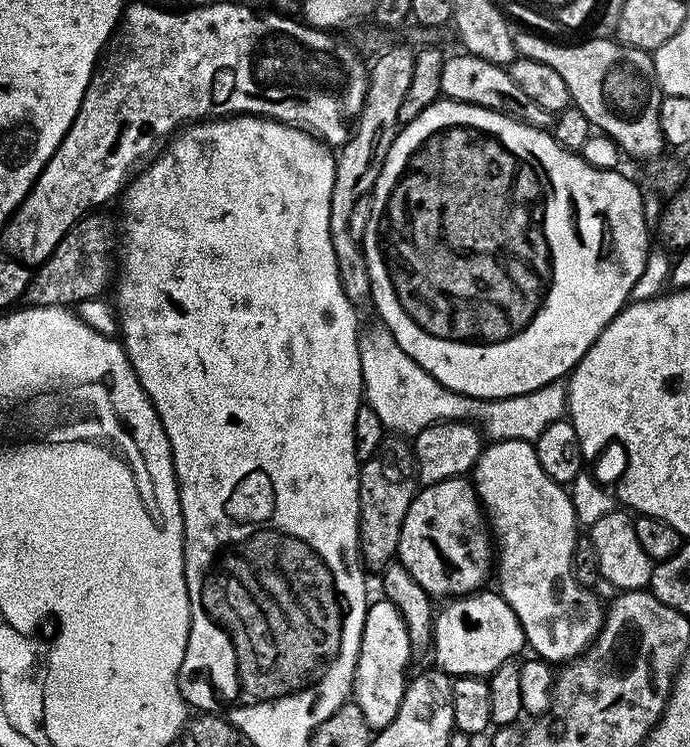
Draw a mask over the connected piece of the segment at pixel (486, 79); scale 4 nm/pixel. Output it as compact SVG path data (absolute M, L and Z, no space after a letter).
M457 51L457 56L449 55L442 66L441 93L449 100L461 100L464 104L477 104L495 112L505 112L523 124L533 124L535 128L551 129L554 124L553 113L542 110L534 98L529 98L518 87L518 82L508 73L507 67L486 62L486 58L472 56L469 52Z

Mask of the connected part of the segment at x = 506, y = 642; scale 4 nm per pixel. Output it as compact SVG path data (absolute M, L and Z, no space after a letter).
M477 590L471 595L449 599L444 609L435 613L432 622L432 647L436 652L435 667L455 678L483 676L498 670L507 660L525 651L524 631L510 606L499 591Z

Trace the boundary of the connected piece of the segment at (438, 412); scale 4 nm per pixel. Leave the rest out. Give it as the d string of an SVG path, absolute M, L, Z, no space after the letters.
M383 326L363 329L360 337L360 365L364 379L363 399L378 418L382 418L389 433L404 438L414 438L426 426L439 424L442 420L462 420L471 422L482 429L489 441L527 440L534 442L550 422L565 415L568 390L563 383L547 384L533 392L507 396L501 400L475 400L443 388L390 334Z

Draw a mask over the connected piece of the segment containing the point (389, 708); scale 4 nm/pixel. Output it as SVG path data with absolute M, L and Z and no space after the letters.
M383 598L373 599L368 605L358 650L356 677L352 683L354 703L362 710L369 728L379 730L394 722L394 714L398 714L398 706L402 706L406 677L409 675L408 659L413 659L413 656L406 622L402 614L398 614L398 606Z

